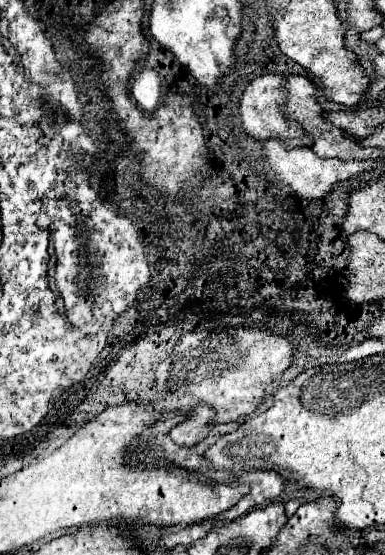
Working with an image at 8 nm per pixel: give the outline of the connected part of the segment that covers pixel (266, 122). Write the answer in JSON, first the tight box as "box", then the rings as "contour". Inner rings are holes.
{"box":[240,75,310,149],"contour":[[[262,75],[256,77],[252,83],[248,83],[248,87],[244,89],[242,97],[240,97],[240,121],[242,121],[242,129],[248,137],[252,139],[278,139],[286,145],[286,149],[294,149],[294,147],[306,147],[310,145],[310,137],[306,137],[302,133],[302,129],[298,129],[298,125],[286,121],[278,109],[278,99],[276,99],[276,91],[278,91],[278,77],[282,75]]]}

